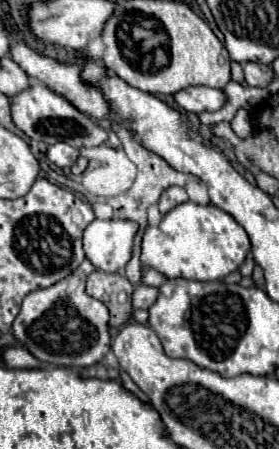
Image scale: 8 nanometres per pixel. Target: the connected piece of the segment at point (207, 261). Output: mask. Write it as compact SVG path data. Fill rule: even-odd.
M185 201L173 207L159 225L153 225L143 235L141 261L153 267L167 279L183 277L195 281L215 281L237 271L251 251L245 229L223 209L215 205L197 205Z

